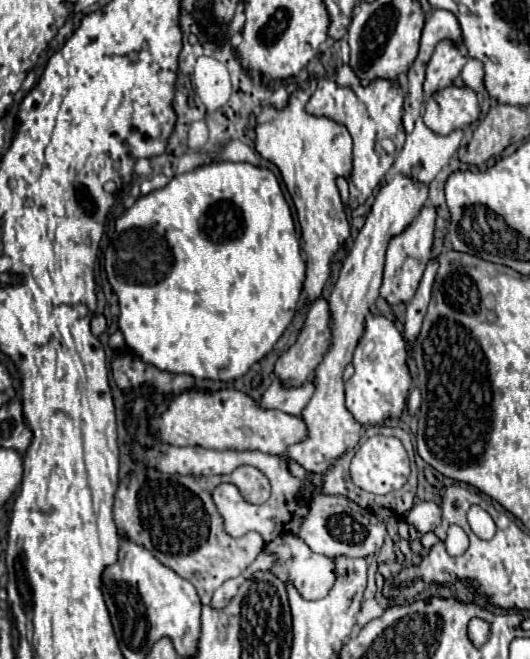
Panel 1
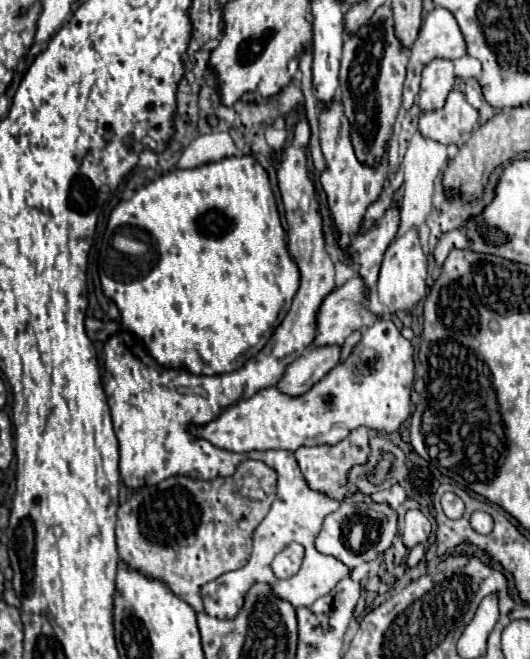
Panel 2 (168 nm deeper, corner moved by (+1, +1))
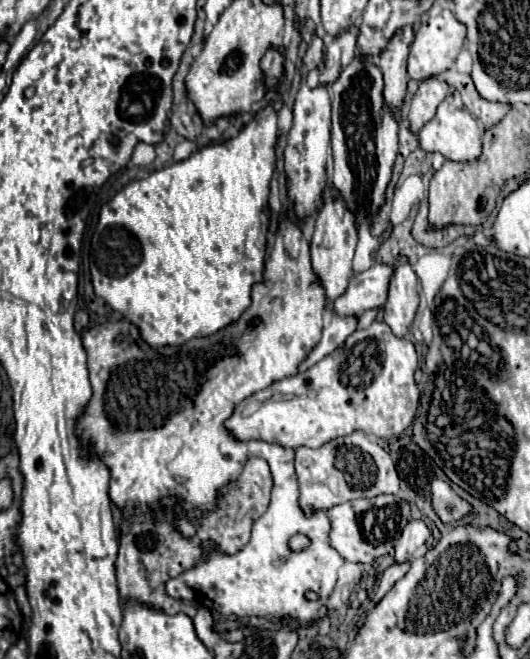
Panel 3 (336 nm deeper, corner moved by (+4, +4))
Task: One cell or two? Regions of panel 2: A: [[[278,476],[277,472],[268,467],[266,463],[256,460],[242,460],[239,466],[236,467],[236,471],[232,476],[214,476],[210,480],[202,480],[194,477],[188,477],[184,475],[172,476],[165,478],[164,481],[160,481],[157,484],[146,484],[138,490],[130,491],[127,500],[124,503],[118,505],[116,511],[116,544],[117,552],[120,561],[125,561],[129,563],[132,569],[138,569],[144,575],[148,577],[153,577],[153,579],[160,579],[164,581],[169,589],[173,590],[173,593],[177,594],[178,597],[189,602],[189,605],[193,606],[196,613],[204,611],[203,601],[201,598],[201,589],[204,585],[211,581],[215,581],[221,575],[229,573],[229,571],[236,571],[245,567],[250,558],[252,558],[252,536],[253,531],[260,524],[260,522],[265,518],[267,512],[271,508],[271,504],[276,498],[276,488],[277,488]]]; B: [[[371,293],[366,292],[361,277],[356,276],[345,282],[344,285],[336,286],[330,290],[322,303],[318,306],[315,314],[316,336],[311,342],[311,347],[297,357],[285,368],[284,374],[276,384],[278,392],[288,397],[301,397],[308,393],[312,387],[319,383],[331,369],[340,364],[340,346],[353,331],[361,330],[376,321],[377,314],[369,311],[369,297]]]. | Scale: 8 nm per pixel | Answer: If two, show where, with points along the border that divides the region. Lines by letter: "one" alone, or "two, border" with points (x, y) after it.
A: one
B: two, border (339, 346), (325, 347), (311, 347)

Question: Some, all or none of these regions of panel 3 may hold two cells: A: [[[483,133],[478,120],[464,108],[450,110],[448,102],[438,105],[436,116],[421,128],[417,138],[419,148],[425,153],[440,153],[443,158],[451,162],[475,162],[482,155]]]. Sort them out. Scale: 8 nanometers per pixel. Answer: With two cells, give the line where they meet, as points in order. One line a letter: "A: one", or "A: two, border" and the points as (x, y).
A: one

